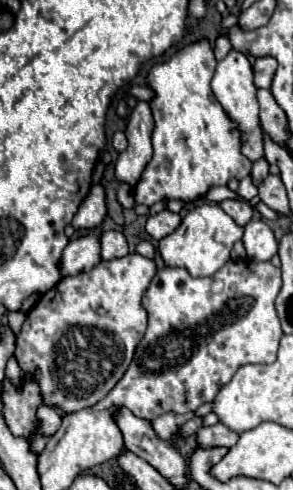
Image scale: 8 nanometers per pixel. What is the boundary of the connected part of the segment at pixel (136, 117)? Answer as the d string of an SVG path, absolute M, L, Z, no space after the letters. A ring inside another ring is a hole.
M140 100L128 120L128 128L126 128L128 148L116 160L118 182L126 182L134 186L138 182L138 176L142 176L152 156L152 142L150 142L152 128L154 128L154 118L150 112L150 104Z

